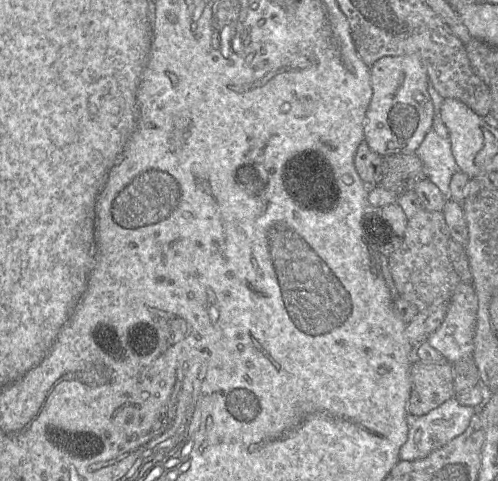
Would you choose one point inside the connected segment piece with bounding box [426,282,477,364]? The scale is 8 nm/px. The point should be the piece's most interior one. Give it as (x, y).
(454, 338)

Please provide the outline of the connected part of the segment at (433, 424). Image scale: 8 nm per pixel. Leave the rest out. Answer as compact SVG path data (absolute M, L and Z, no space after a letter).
M455 397L418 418L410 418L408 439L400 449L400 460L428 456L462 434L477 408L458 403Z

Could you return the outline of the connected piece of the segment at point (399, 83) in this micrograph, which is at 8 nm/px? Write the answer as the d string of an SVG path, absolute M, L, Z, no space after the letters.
M417 55L385 56L370 67L370 79L372 97L366 110L364 141L380 156L415 153L434 118L426 67Z

